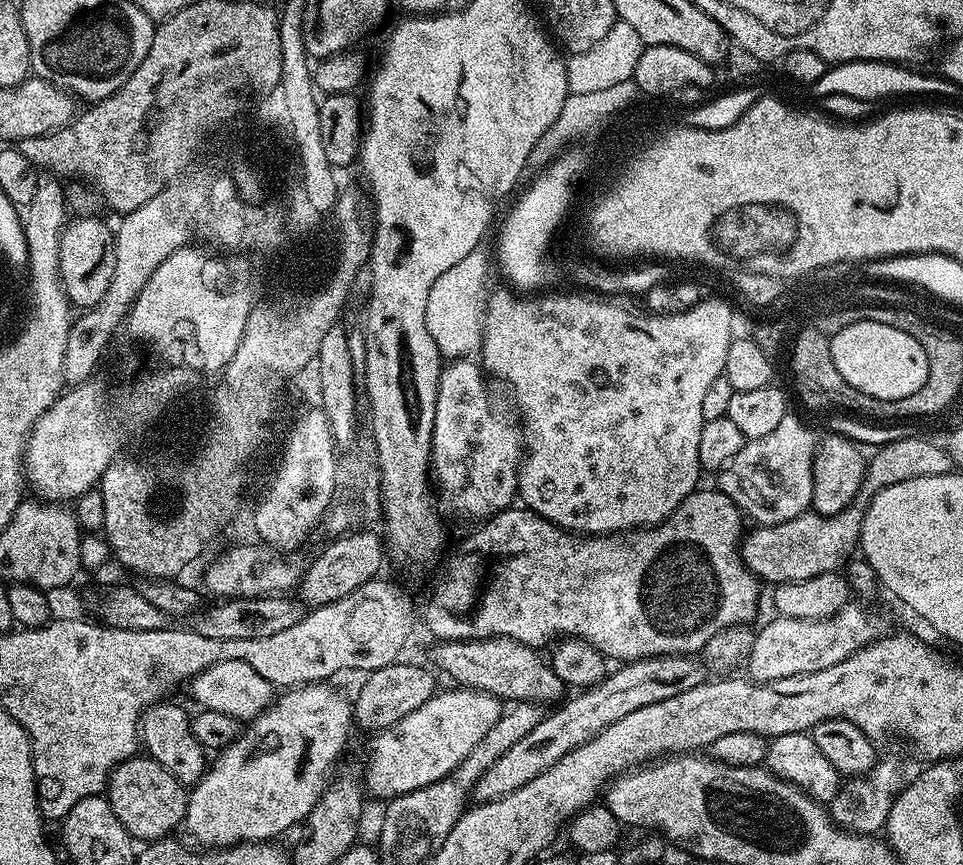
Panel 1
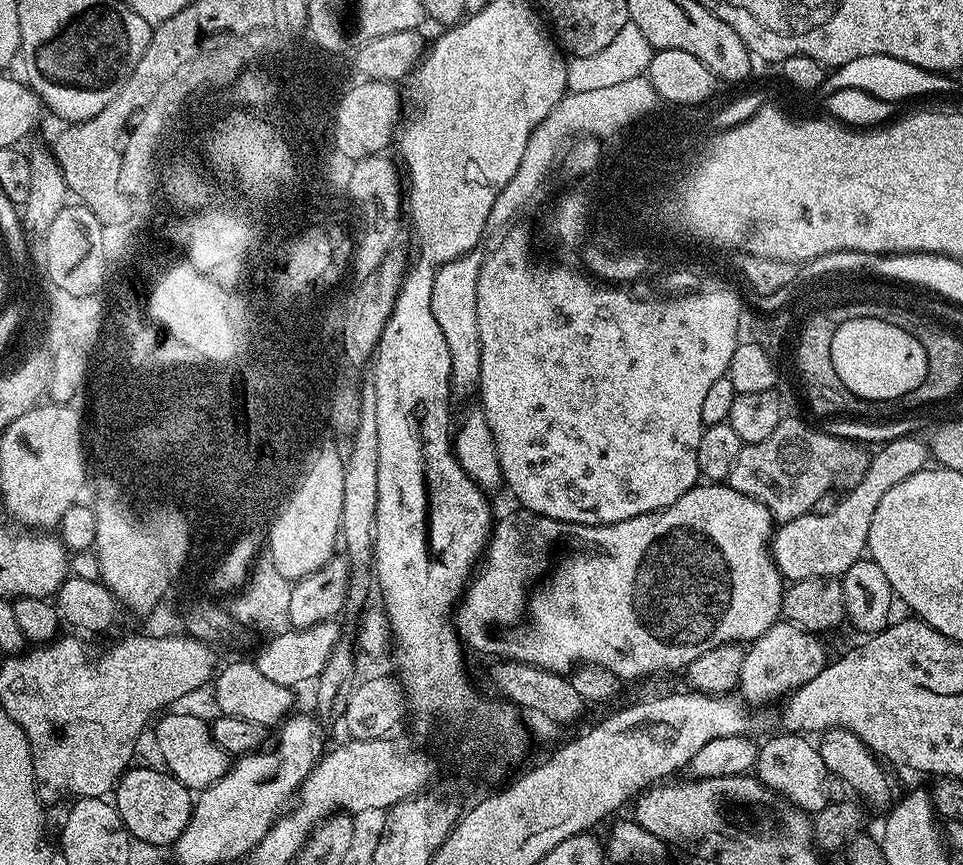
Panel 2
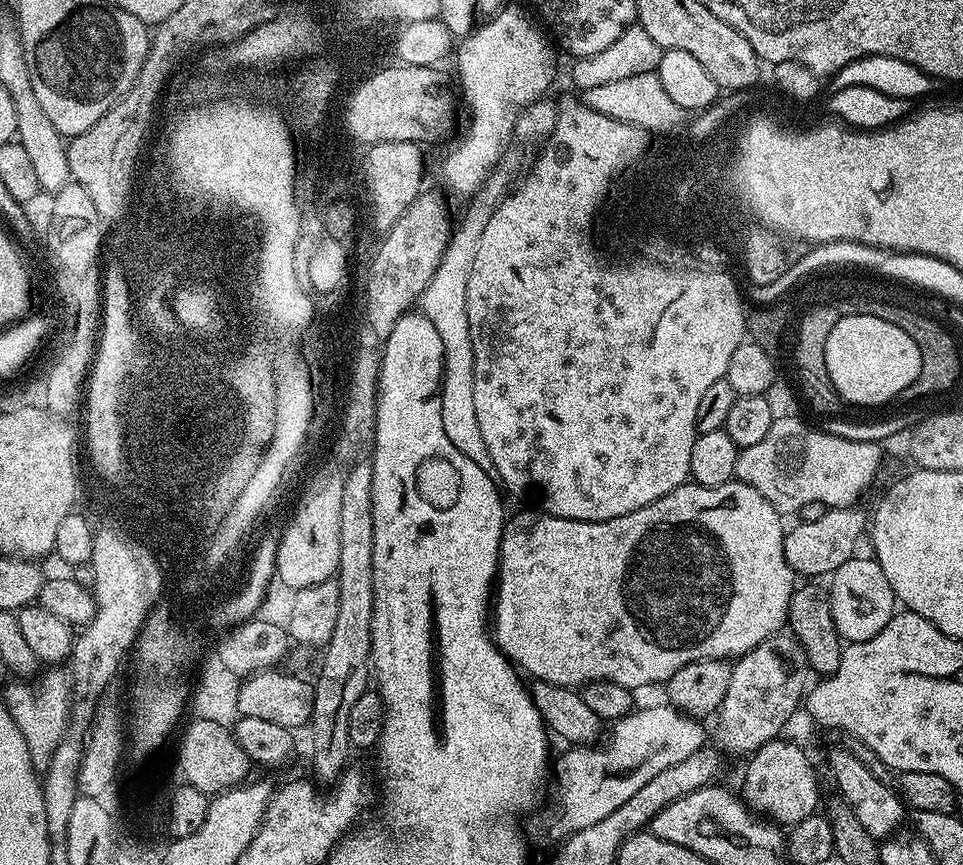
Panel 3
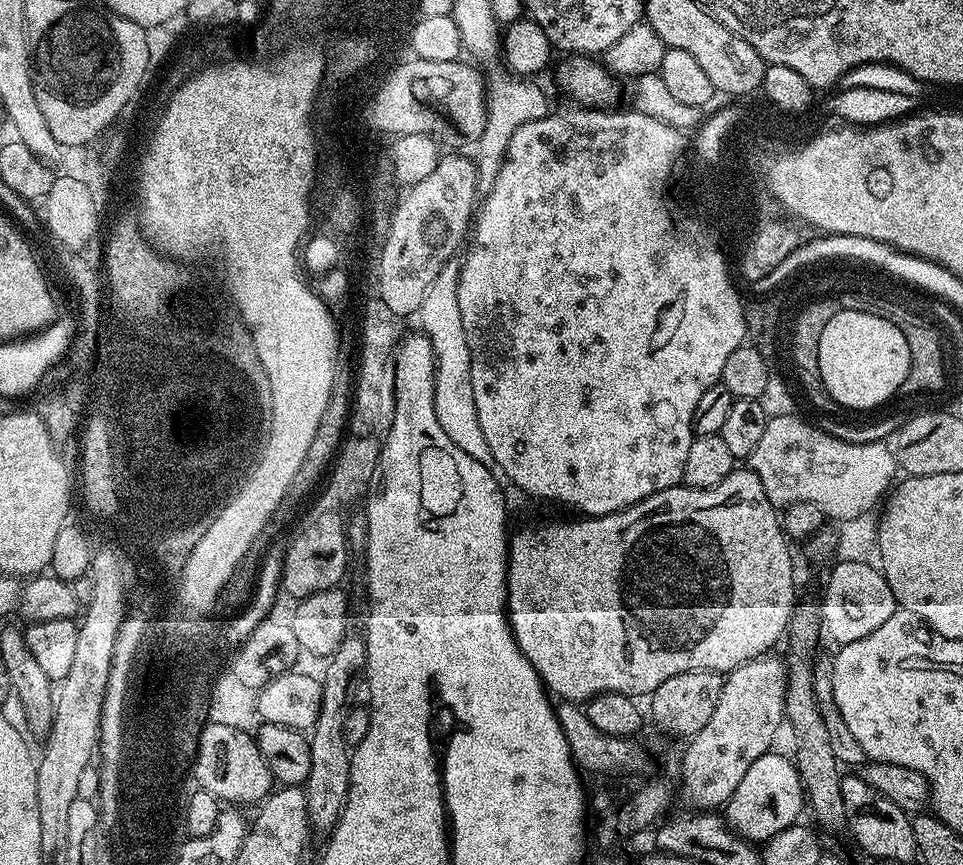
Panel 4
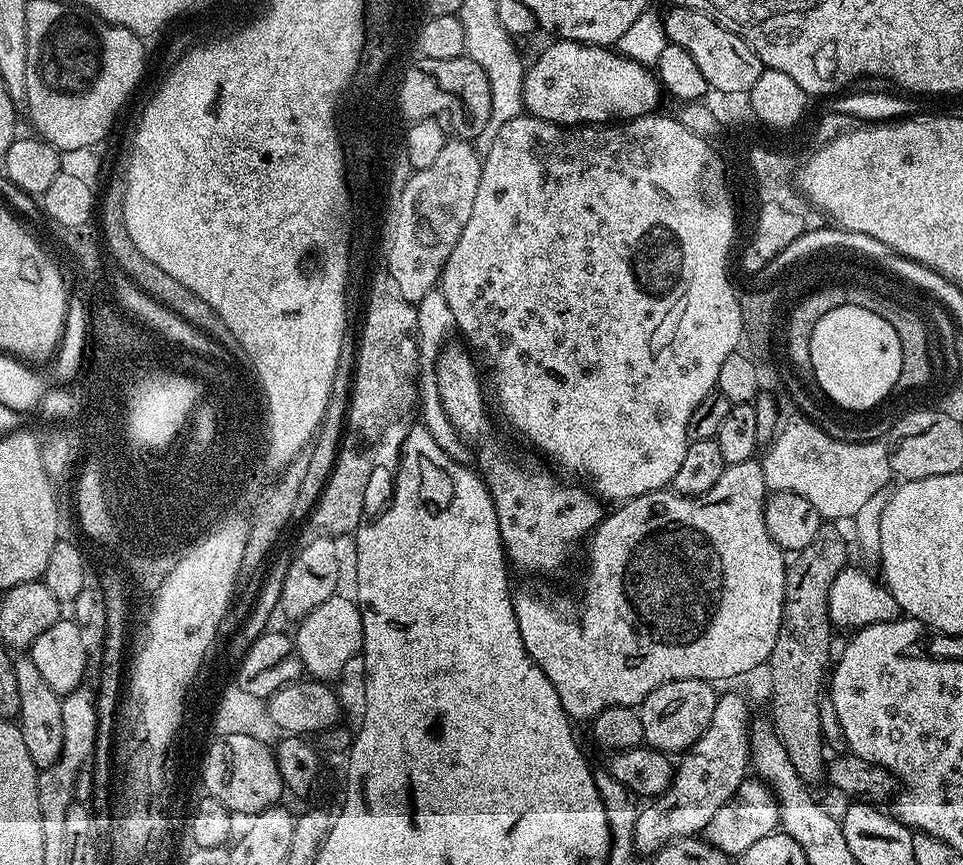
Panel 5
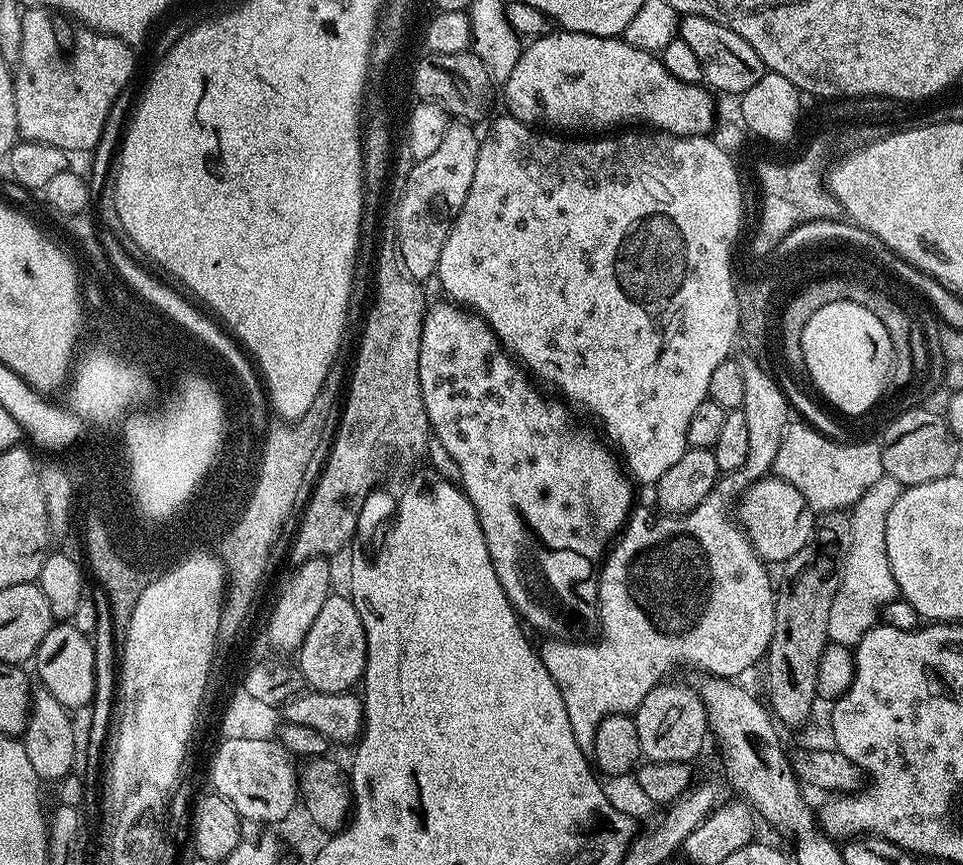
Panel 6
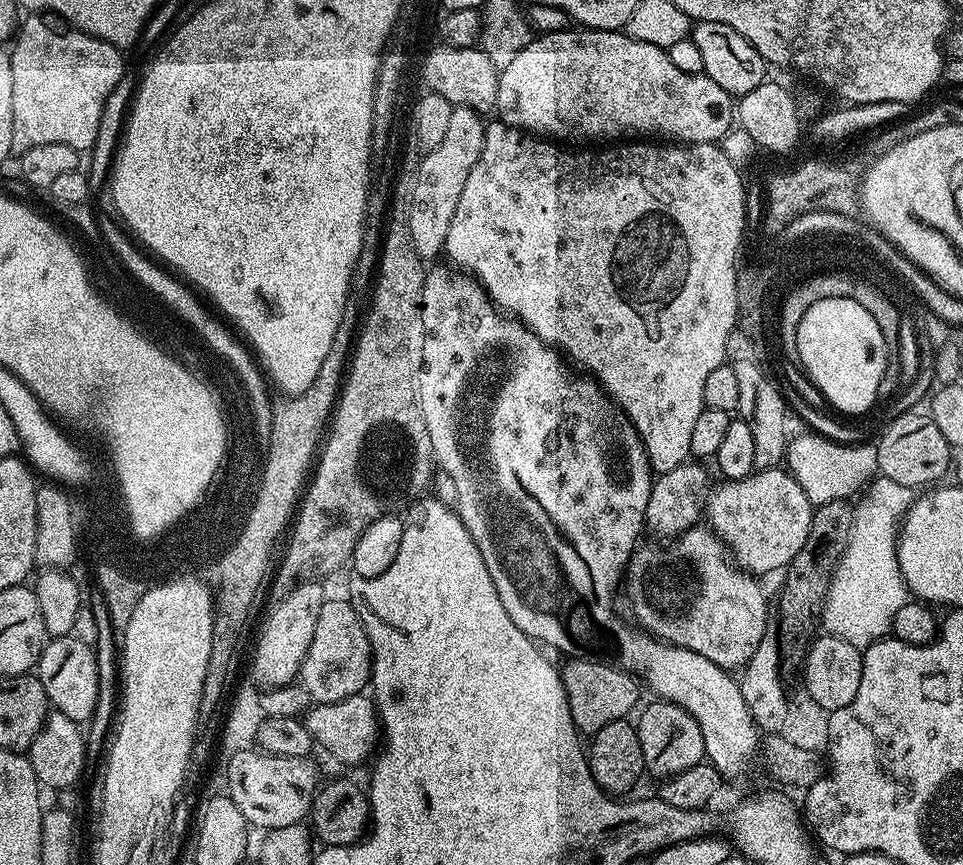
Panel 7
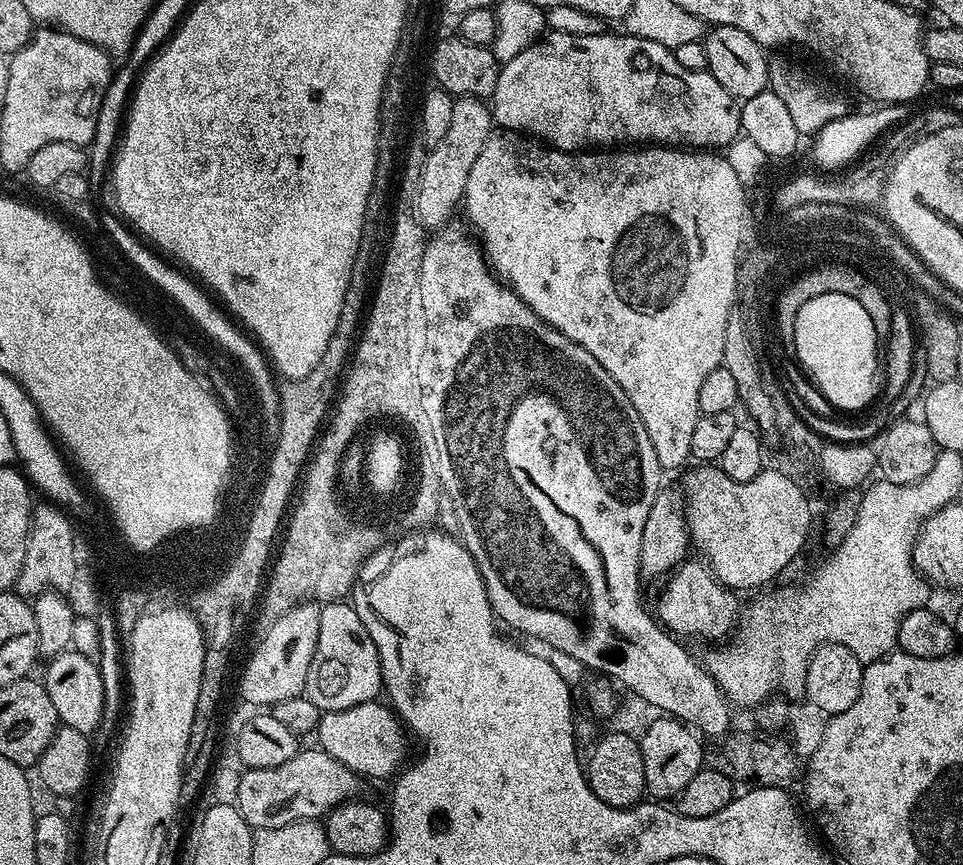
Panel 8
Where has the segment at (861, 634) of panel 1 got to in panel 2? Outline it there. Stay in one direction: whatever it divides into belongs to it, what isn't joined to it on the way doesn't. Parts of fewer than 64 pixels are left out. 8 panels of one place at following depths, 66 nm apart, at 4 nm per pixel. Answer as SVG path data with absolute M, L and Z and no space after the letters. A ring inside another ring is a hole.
M777 622L766 630L766 634L747 645L738 692L749 705L768 704L771 700L783 701L785 697L802 687L810 678L818 678L830 662L819 635L804 631L797 624Z

